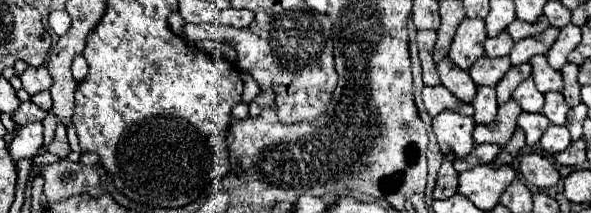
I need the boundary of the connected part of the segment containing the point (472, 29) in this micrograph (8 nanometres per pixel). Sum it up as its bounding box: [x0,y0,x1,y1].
[450,19,486,69]

